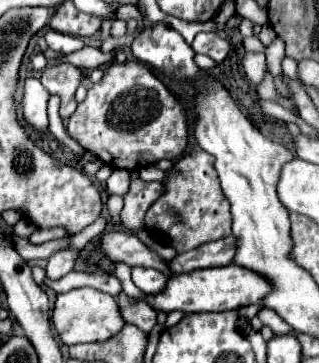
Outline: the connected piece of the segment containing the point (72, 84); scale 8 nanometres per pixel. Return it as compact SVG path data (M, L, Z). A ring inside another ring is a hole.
M59 63L55 67L47 67L41 75L41 83L53 95L61 97L61 117L69 119L77 107L75 91L81 85L83 71L71 63Z

